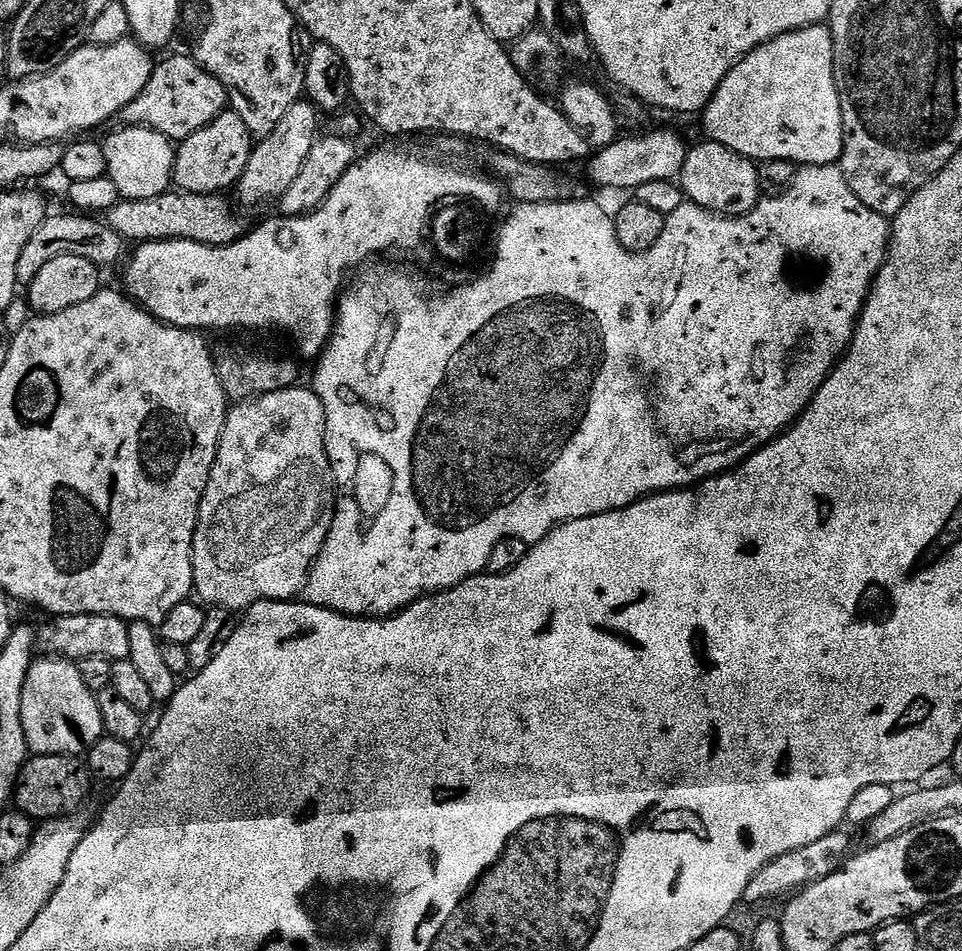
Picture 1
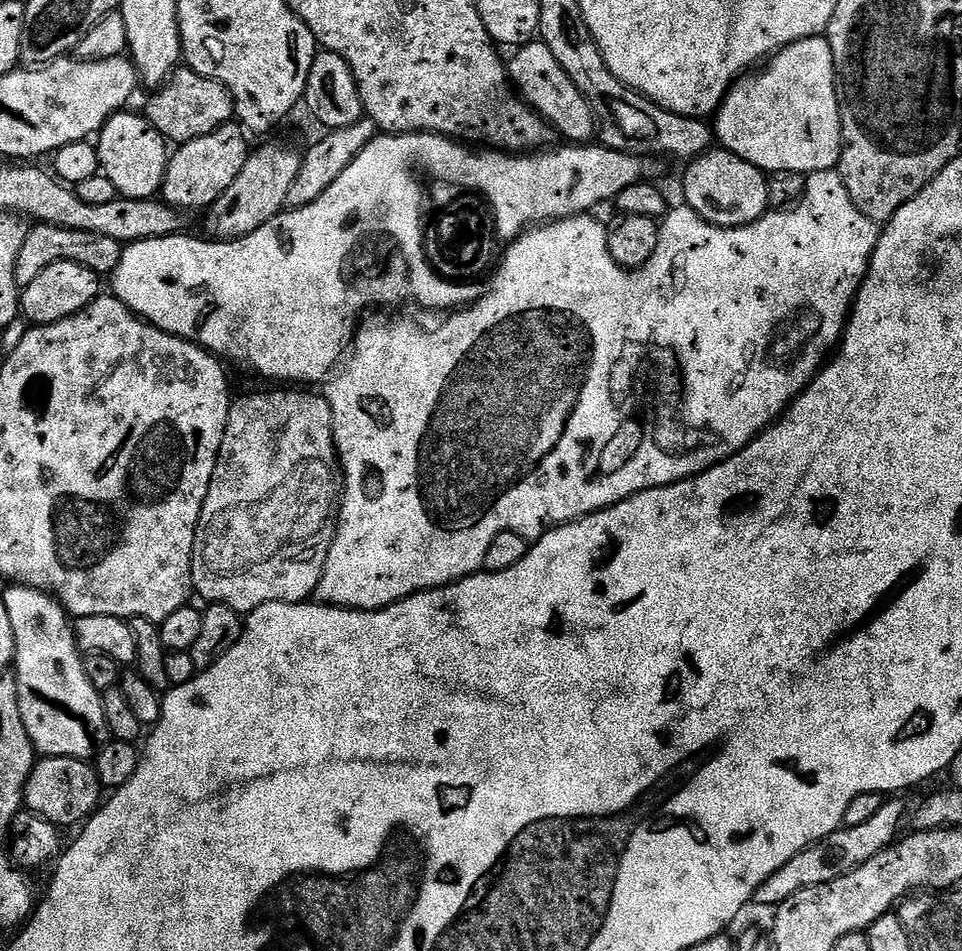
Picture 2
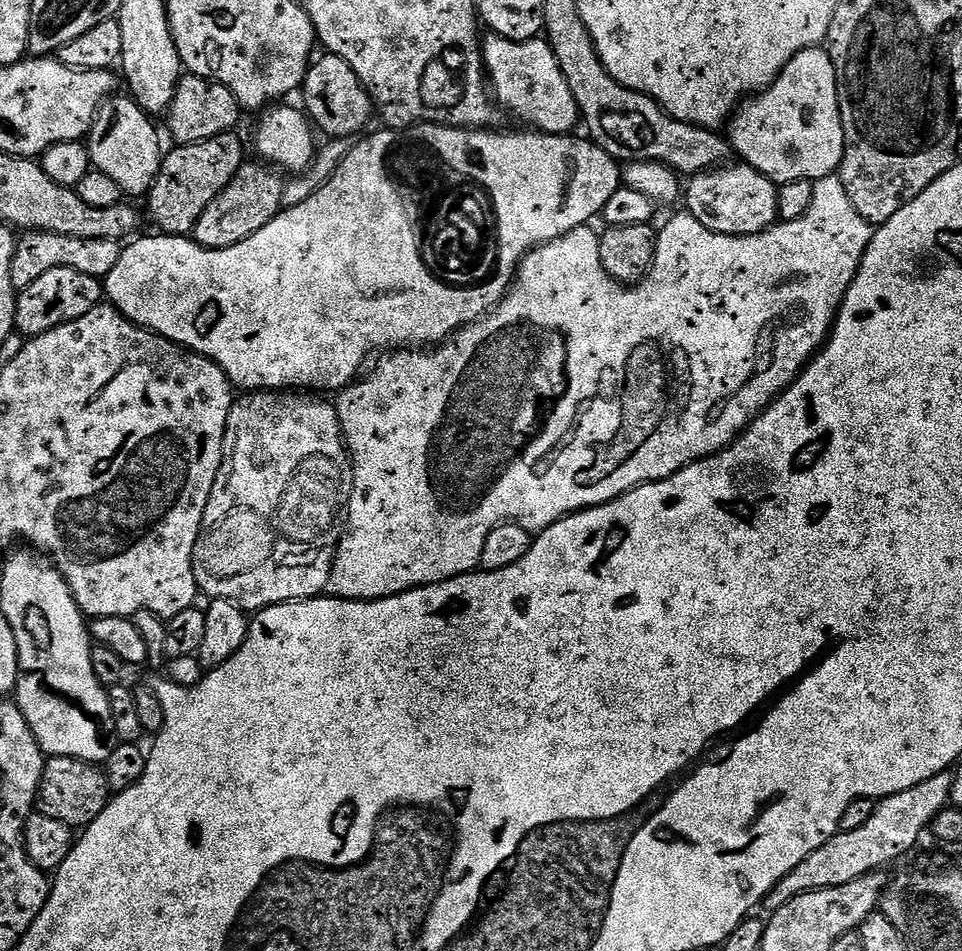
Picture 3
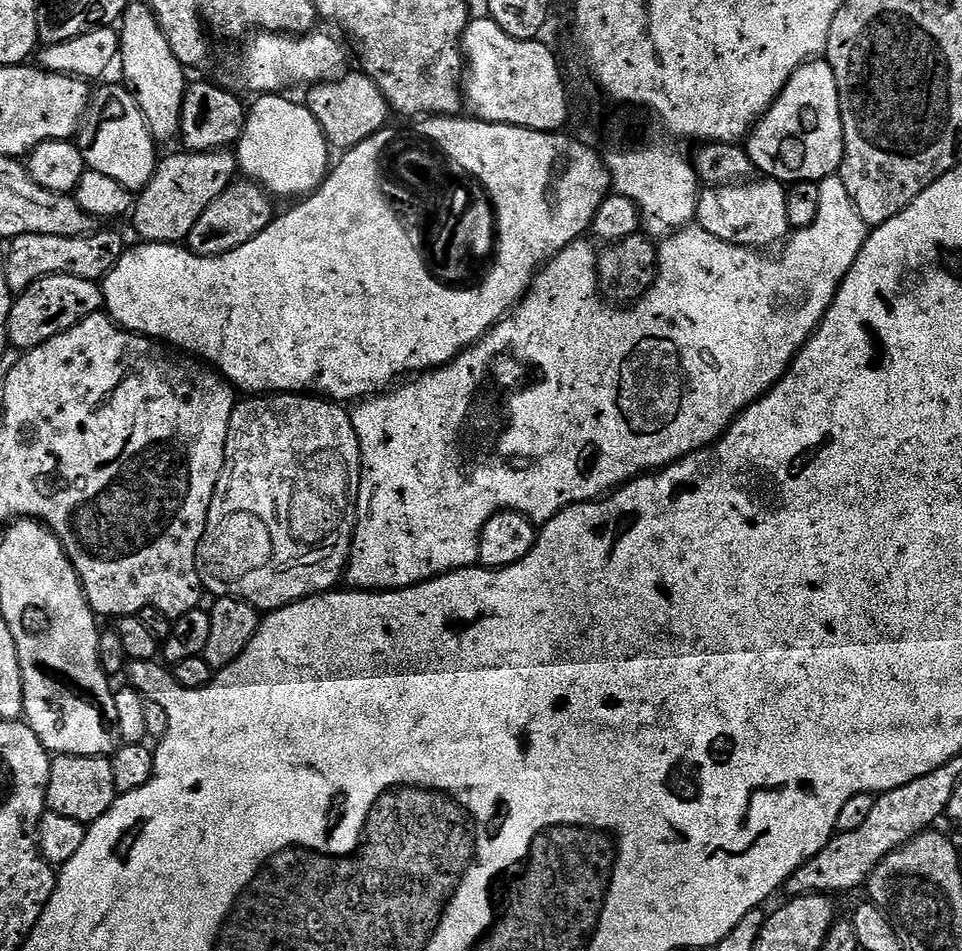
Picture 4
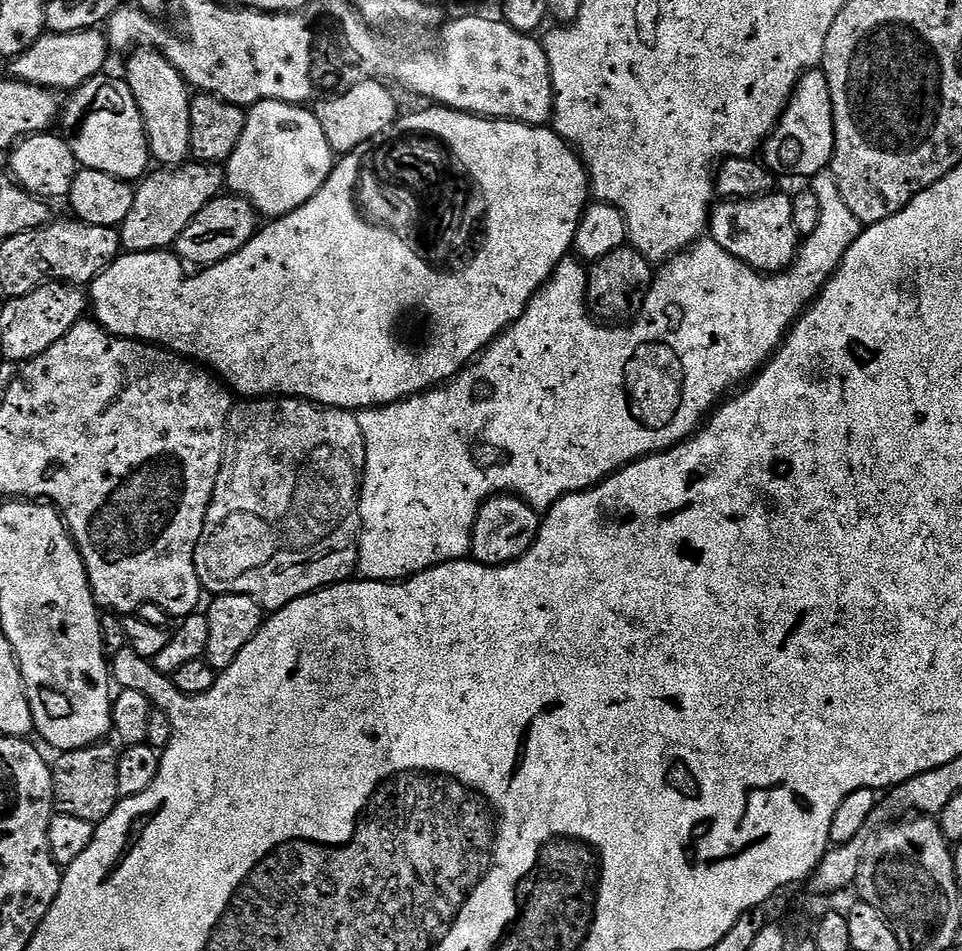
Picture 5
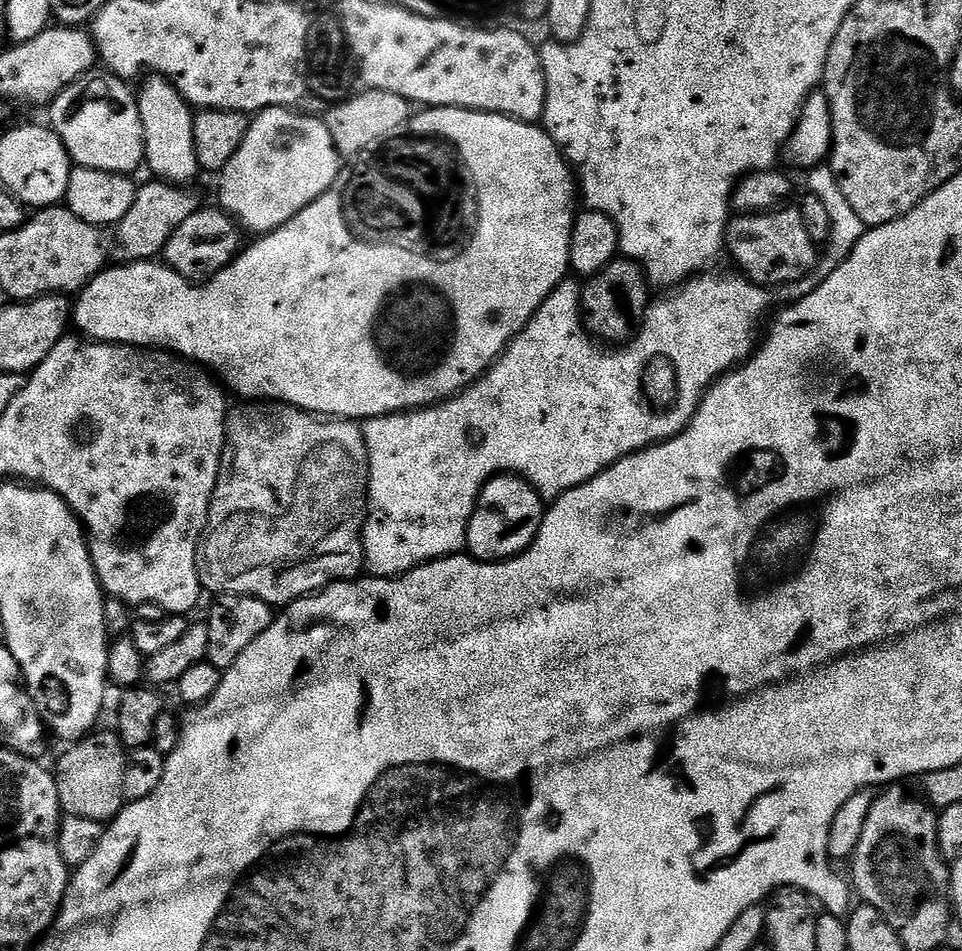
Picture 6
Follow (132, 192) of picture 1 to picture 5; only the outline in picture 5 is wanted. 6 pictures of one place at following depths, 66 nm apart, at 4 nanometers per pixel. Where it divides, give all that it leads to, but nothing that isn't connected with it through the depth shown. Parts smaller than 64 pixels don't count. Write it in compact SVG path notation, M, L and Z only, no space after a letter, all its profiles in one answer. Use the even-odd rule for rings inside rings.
M101 74L90 78L81 88L75 89L72 96L63 105L58 117L59 127L68 141L70 150L74 150L74 158L80 168L102 170L102 174L114 174L114 178L136 182L149 171L150 153L148 139L142 122L142 114L138 110L138 102L134 102L134 94L130 90L127 79Z

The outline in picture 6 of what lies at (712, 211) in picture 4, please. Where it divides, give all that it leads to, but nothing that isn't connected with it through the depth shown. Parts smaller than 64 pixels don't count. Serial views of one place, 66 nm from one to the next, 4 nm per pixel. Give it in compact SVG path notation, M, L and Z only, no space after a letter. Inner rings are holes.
M785 206L774 212L757 212L755 214L740 214L729 219L728 231L724 234L726 252L740 263L739 271L746 274L752 283L761 286L773 286L772 284L785 284L791 286L797 280L803 280L809 275L808 271L816 264L816 252L818 245L806 234L806 226L802 222L802 214L799 207Z

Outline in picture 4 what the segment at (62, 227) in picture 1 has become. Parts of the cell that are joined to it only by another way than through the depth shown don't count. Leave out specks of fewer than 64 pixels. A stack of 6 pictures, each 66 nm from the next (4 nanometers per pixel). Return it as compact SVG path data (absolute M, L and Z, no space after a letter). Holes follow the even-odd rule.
M97 230L88 236L55 236L54 234L22 234L15 236L7 245L8 253L3 257L6 262L6 282L10 282L10 290L13 294L25 292L34 282L38 282L47 276L54 274L70 274L87 280L103 281L110 270L122 258L126 250L126 243L116 232L103 232Z

